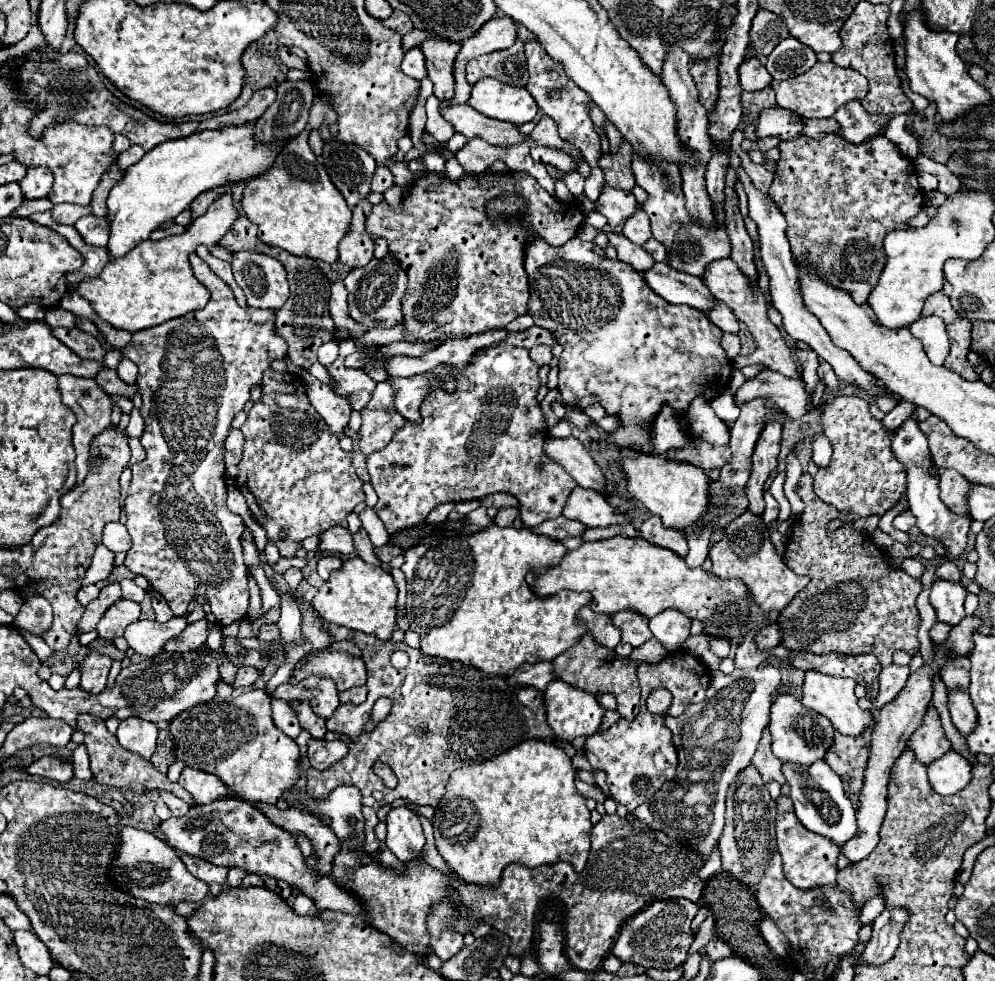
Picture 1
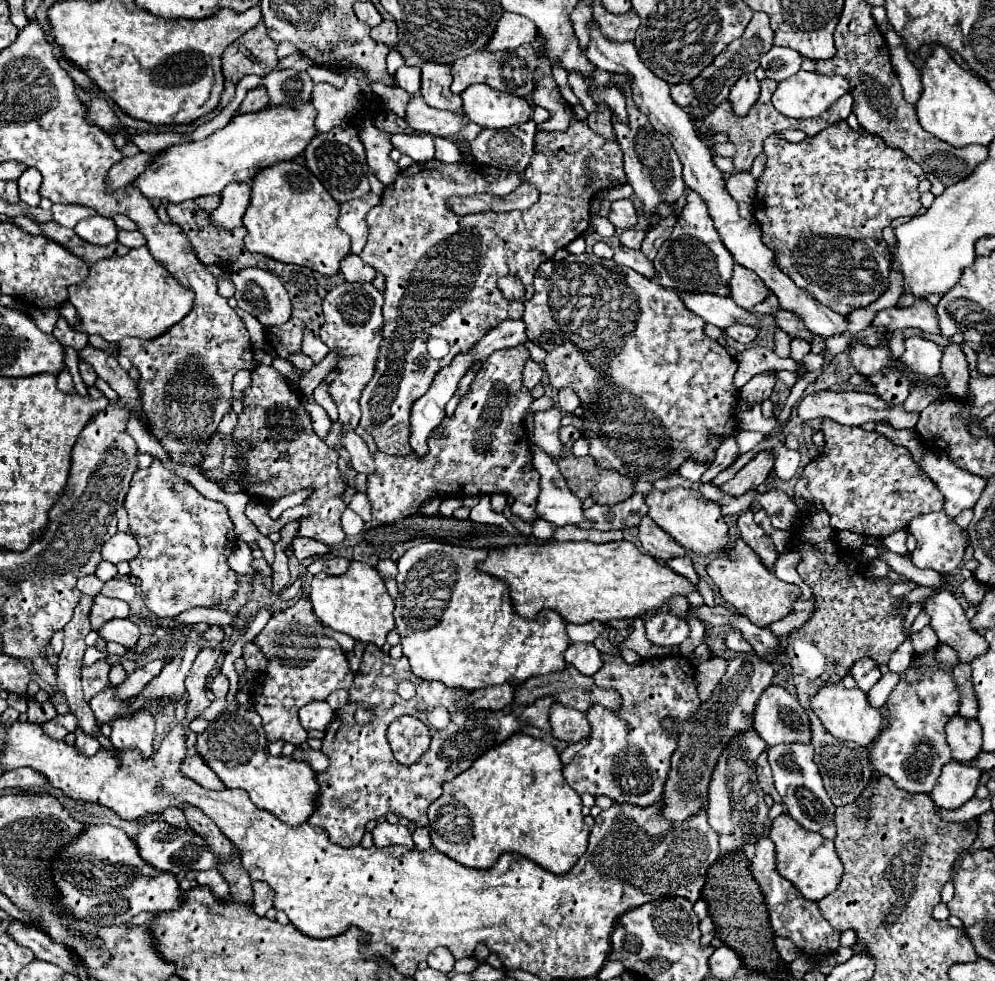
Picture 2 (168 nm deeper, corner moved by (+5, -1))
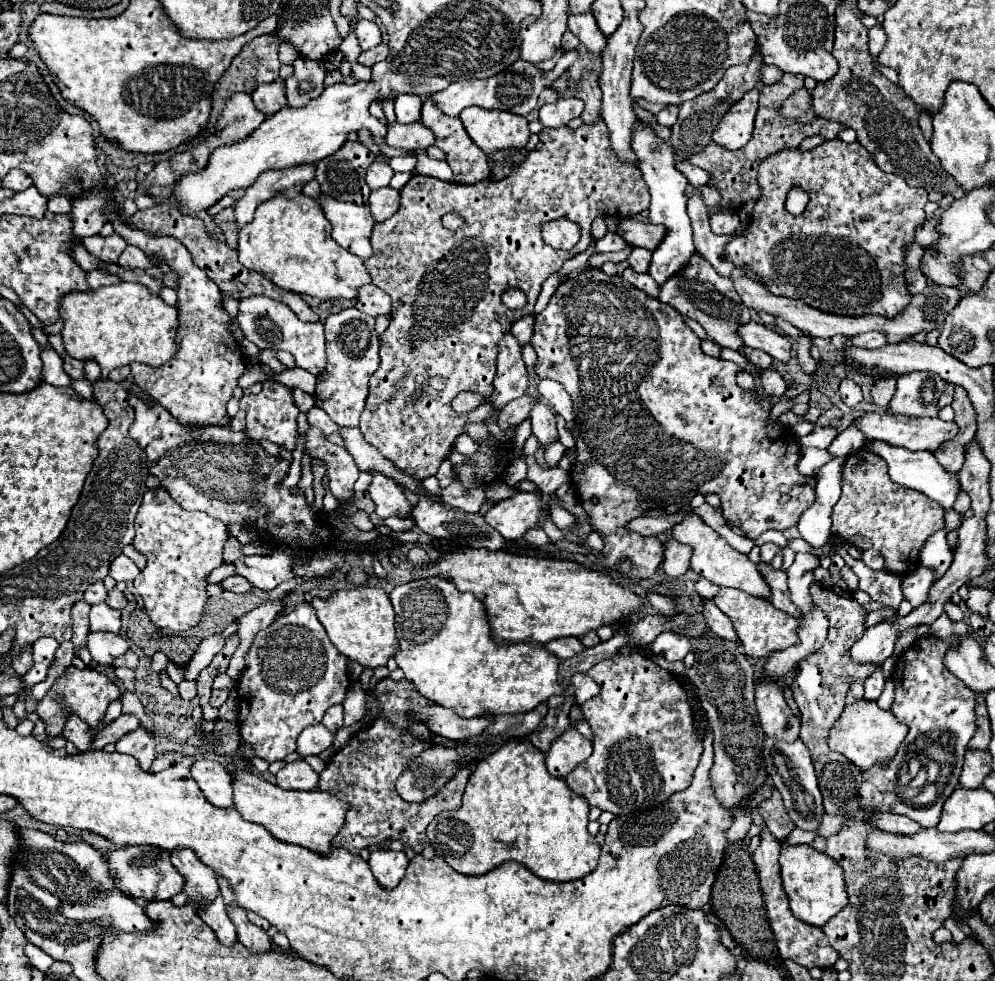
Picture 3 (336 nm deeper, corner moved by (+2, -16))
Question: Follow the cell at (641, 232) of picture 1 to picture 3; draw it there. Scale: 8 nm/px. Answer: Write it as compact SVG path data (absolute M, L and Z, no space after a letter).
M632 248L630 256L628 256L628 264L630 264L630 268L634 268L636 272L648 272L650 258L652 258L652 252L648 252L648 250L644 250L644 248Z

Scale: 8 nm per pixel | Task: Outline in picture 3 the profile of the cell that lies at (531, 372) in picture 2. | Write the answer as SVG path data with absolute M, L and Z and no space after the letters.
M528 394L520 396L520 398L512 400L512 402L508 402L508 404L500 410L498 420L496 420L498 426L502 428L502 432L506 432L508 428L516 428L518 424L522 424L522 422L530 416L530 410L532 410L534 402L536 402L536 398L532 398L532 396L528 396Z

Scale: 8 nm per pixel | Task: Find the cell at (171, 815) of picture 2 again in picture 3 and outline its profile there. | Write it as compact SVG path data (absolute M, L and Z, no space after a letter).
M184 848L180 852L174 852L172 866L176 868L176 872L180 872L184 876L186 884L184 884L182 892L186 894L188 904L192 904L196 908L196 912L200 912L200 908L204 904L208 904L208 900L212 900L212 896L220 894L216 874L210 868L206 868L192 850Z

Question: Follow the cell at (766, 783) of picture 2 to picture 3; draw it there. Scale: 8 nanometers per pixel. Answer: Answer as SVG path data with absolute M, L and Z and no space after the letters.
M774 790L772 796L768 800L764 800L764 804L760 804L758 812L764 816L764 822L768 826L768 830L780 840L784 842L790 832L796 828L788 816L788 812L784 810L784 804L782 804L782 798L780 798L780 792Z

